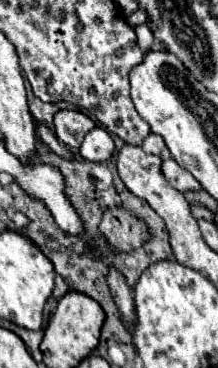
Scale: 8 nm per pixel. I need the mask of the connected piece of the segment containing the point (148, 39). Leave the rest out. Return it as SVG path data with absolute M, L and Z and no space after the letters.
M142 23L142 25L134 27L134 31L136 31L136 37L138 37L138 45L140 45L140 49L146 53L146 51L152 47L152 43L154 43L154 37L152 37L150 27L148 27L146 23Z

